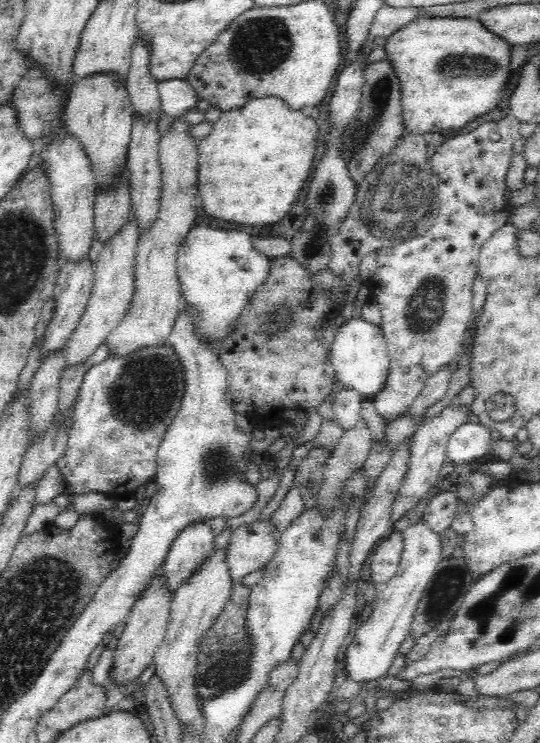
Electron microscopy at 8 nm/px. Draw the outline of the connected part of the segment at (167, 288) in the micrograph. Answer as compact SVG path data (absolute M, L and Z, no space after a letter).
M180 118L175 119L171 128L158 144L158 160L161 168L161 192L159 211L152 228L139 238L134 254L134 294L129 309L106 342L109 357L122 360L136 351L160 348L167 344L176 319L179 317L181 302L177 277L177 250L189 230L195 226L197 207L195 196L196 166L195 142L186 135L189 125Z

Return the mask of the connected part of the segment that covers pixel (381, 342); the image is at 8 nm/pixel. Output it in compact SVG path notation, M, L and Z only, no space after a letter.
M363 318L343 322L335 333L331 354L330 364L335 373L334 378L344 385L344 389L356 391L363 398L375 396L384 388L391 361L387 341L380 327Z

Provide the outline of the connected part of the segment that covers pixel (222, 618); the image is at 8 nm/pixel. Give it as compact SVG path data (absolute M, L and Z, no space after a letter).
M243 583L237 584L201 639L195 681L198 692L206 701L221 698L226 691L249 679L253 671L253 652L257 651L257 644L254 644L253 626L249 622L251 592L252 588Z

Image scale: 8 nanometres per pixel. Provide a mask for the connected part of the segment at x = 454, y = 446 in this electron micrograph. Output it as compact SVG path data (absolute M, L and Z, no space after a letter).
M466 421L451 434L447 455L454 465L470 463L484 456L494 440L495 434L490 428Z

